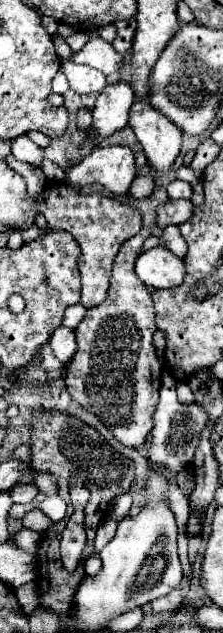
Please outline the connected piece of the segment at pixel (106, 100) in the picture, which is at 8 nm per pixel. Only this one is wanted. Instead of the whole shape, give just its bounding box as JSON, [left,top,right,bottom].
[81,81,133,157]

